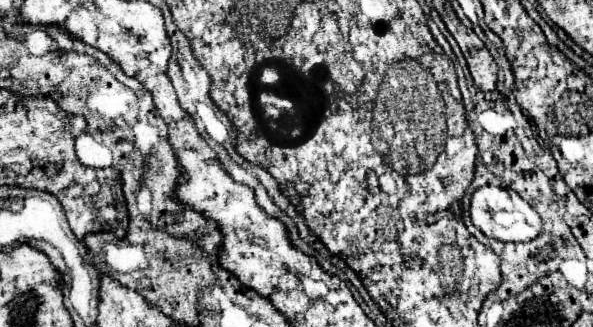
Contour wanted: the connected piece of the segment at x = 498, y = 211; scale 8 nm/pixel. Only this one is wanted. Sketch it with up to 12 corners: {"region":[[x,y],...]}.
{"region":[[490,185],[470,201],[486,237],[532,241],[538,213],[514,189]]}

